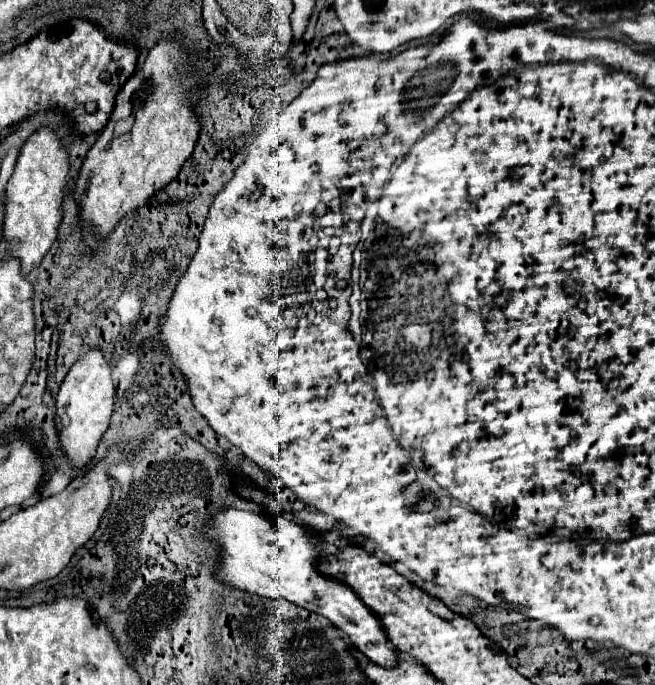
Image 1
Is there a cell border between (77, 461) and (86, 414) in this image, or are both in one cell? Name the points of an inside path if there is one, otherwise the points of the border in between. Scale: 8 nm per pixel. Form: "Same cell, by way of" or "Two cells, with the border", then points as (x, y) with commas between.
Same cell, by way of (80, 438)

